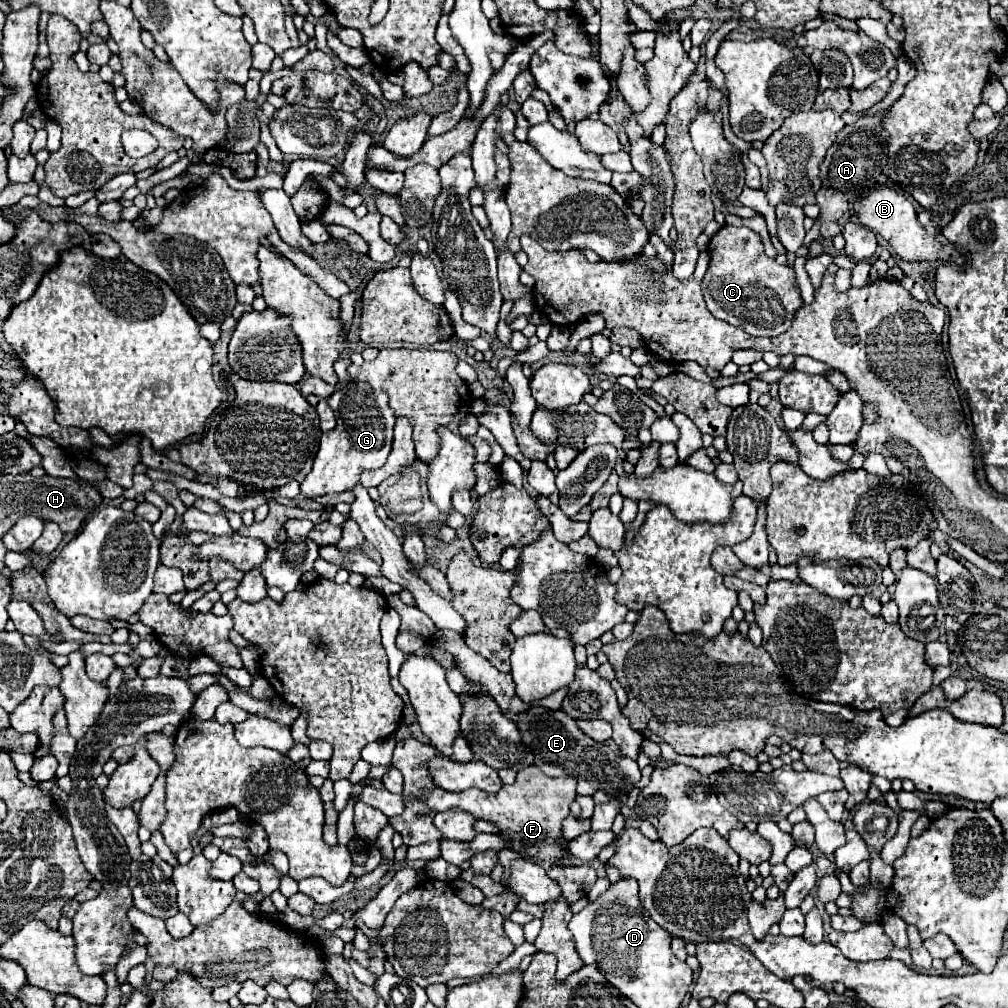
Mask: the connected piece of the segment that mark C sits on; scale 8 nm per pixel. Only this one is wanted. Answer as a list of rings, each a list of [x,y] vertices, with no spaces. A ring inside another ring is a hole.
[[[723,226],[709,242],[709,254],[711,262],[703,276],[703,298],[707,302],[707,308],[713,312],[713,316],[743,328],[751,336],[779,336],[789,330],[793,322],[793,314],[797,308],[801,308],[803,300],[799,294],[799,286],[795,280],[795,270],[789,266],[781,266],[775,260],[767,258],[763,252],[763,242],[757,232],[751,228],[735,228],[735,226]]]

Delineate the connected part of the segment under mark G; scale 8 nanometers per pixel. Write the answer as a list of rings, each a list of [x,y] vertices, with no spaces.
[[[349,382],[345,388],[335,390],[327,402],[337,416],[337,426],[333,432],[321,436],[313,470],[307,474],[307,480],[301,486],[305,498],[351,490],[359,482],[363,470],[381,468],[391,452],[395,412],[391,412],[387,392],[373,390],[363,382]]]

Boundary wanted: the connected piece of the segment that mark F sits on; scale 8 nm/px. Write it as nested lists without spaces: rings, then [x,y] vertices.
[[[531,766],[517,774],[515,784],[503,786],[495,794],[487,794],[477,788],[469,788],[469,790],[453,794],[453,792],[445,792],[443,788],[435,788],[425,800],[427,800],[427,806],[437,812],[459,806],[471,812],[479,820],[497,824],[501,828],[501,836],[513,842],[515,852],[523,854],[525,858],[537,858],[543,862],[559,864],[563,860],[563,854],[567,852],[567,844],[561,846],[561,840],[563,840],[561,822],[569,814],[569,804],[577,796],[575,786],[577,786],[575,776],[549,778],[537,766]]]

